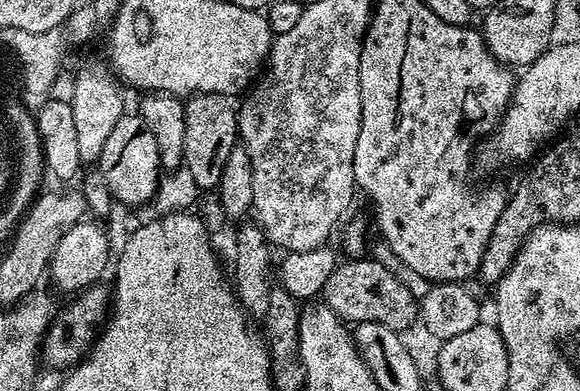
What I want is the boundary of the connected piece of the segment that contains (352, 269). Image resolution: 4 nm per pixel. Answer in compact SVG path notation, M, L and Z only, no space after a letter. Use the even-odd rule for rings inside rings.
M356 256L351 260L341 261L330 272L322 291L323 305L329 306L345 323L377 322L386 324L391 330L404 332L411 322L418 318L418 302L412 294L383 266L372 258Z

